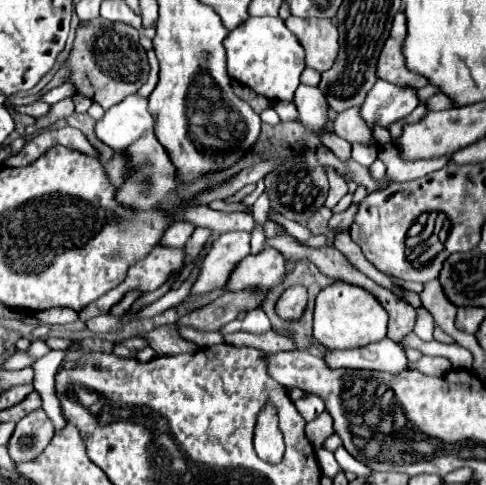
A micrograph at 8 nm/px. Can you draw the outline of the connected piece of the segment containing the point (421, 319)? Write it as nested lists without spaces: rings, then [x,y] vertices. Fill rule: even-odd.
[[[416,307],[416,327],[414,327],[414,333],[424,339],[424,341],[430,341],[432,339],[432,333],[434,333],[434,321],[432,321],[432,315],[424,309],[424,307]]]

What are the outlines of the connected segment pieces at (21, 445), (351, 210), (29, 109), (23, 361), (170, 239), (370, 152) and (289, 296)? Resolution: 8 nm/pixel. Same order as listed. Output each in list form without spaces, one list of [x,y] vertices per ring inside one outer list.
[[[36,409],[16,423],[12,439],[8,441],[8,453],[16,463],[36,459],[52,441],[54,427],[44,409]]]
[[[352,203],[346,211],[332,215],[332,219],[330,219],[330,229],[348,229],[348,227],[352,225],[352,219],[356,217],[358,205],[360,205],[360,203]]]
[[[36,101],[36,103],[30,103],[30,105],[16,107],[16,111],[20,111],[20,113],[26,113],[26,115],[32,115],[34,119],[48,115],[48,113],[50,113],[50,109],[52,109],[52,107],[50,107],[48,103],[44,103],[44,101]]]
[[[16,351],[4,365],[2,365],[2,369],[4,371],[16,371],[16,369],[24,369],[24,367],[30,367],[32,365],[32,357],[28,357],[28,355],[24,355],[22,351]]]
[[[178,221],[178,223],[174,223],[174,225],[164,233],[160,245],[164,245],[164,247],[180,247],[180,249],[182,249],[184,243],[188,241],[188,237],[192,235],[192,231],[194,231],[194,227],[190,227],[190,223]]]
[[[354,143],[352,145],[352,159],[364,167],[370,167],[372,161],[376,159],[376,147],[368,147],[368,145],[360,145],[360,143]]]
[[[302,285],[288,287],[276,303],[278,315],[282,315],[284,319],[298,319],[306,307],[306,297],[308,295],[306,295],[306,289]]]

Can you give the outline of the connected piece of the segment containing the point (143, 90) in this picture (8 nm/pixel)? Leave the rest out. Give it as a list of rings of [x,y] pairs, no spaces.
[[[148,51],[148,59],[150,59],[150,77],[148,77],[148,81],[146,81],[146,85],[142,85],[140,87],[140,91],[138,91],[138,95],[150,95],[152,91],[154,91],[154,87],[156,87],[156,83],[158,83],[158,61],[156,61],[156,55],[154,55],[154,51]]]

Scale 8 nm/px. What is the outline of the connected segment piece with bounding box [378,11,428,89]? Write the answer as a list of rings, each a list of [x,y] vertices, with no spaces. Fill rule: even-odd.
[[[398,11],[394,17],[394,27],[390,31],[390,37],[378,59],[378,77],[396,85],[408,85],[408,87],[420,89],[428,85],[428,79],[404,67],[404,55],[402,55],[404,35],[406,35],[406,17],[402,11]]]

